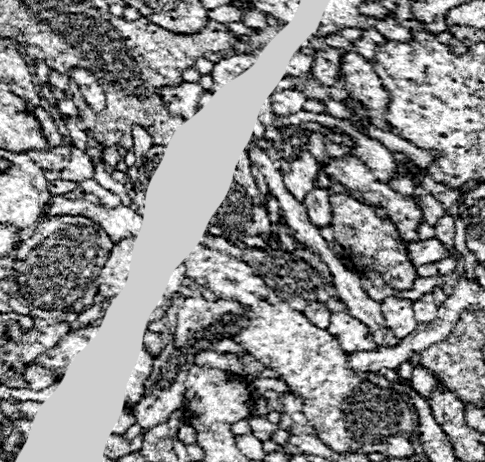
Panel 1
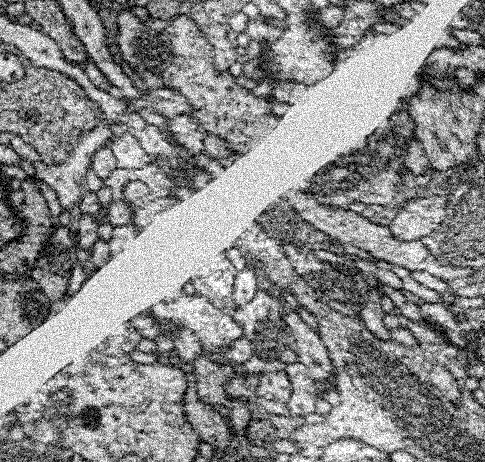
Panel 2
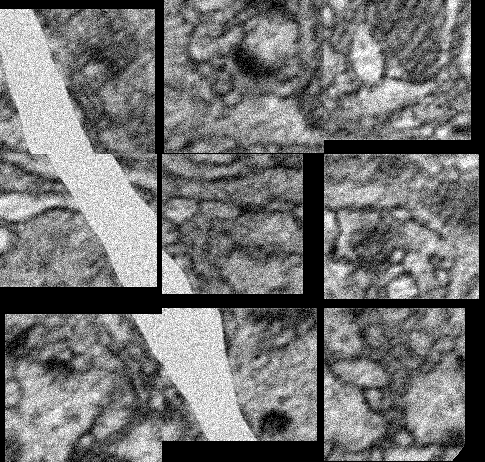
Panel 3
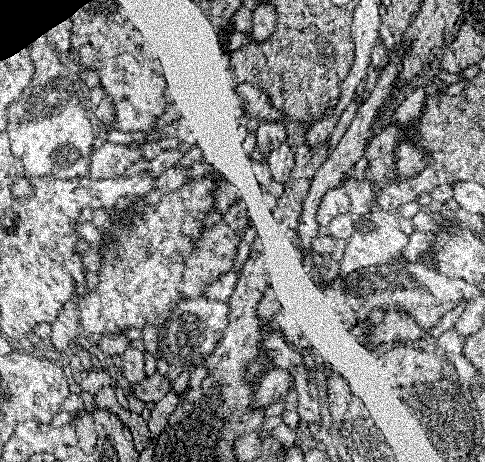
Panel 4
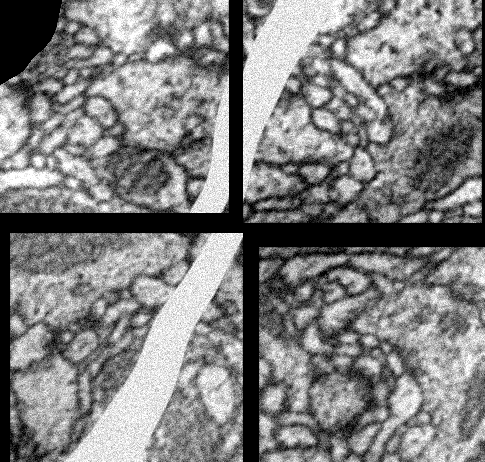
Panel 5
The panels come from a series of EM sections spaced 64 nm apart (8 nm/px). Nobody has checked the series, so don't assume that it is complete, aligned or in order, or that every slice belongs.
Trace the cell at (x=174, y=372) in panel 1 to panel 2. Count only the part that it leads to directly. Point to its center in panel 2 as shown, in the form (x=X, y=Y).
(x=338, y=183)

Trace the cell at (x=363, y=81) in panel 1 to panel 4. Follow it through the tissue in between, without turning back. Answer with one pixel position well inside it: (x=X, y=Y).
(x=64, y=328)

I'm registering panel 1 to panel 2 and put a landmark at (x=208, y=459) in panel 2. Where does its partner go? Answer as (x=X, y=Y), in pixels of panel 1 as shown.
(x=363, y=38)

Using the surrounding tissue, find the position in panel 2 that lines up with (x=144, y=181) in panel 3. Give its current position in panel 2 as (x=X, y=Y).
(x=110, y=109)

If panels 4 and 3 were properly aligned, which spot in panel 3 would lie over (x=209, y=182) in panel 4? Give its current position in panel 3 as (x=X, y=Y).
(x=212, y=255)

